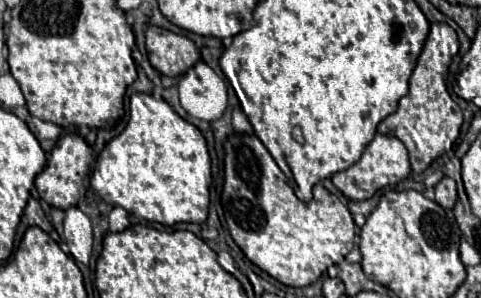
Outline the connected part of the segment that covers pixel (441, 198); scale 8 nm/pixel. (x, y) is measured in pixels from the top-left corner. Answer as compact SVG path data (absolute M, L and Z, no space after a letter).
M443 176L435 186L435 202L439 202L443 208L453 208L457 202L457 188L455 180Z

